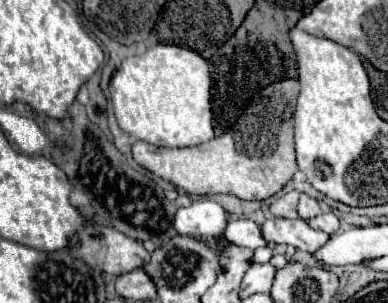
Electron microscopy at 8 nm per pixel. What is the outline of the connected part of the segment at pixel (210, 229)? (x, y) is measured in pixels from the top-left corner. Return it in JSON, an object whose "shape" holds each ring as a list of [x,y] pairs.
{"shape":[[[199,199],[189,207],[179,209],[175,213],[173,223],[179,235],[189,235],[199,239],[219,237],[227,227],[227,213],[219,203],[211,199]]]}

